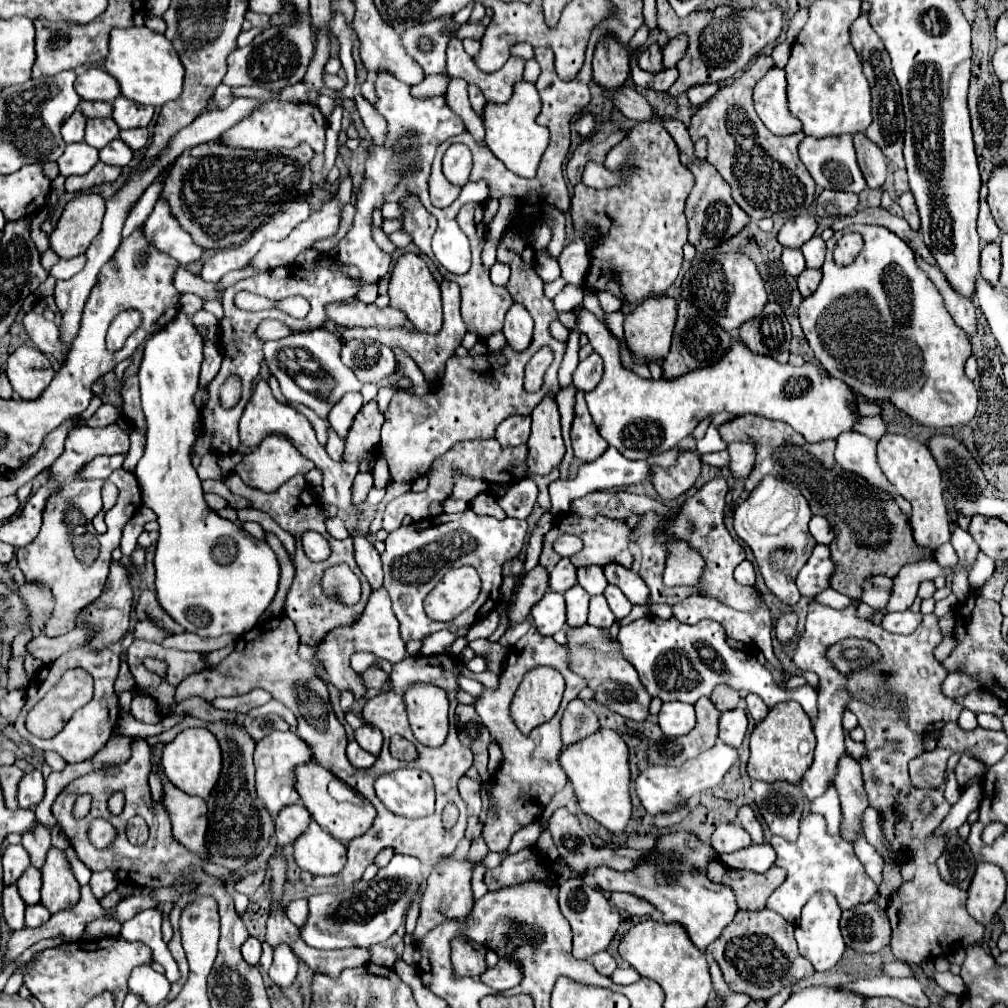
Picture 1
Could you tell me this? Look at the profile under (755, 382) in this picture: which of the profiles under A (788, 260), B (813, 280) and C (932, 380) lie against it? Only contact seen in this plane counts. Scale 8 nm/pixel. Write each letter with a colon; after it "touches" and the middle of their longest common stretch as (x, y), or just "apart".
A: apart
B: apart
C: touches (827, 371)

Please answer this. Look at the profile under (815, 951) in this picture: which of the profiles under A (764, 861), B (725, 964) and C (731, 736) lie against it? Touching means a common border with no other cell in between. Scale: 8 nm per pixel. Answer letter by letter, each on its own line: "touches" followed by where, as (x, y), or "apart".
A: apart
B: touches (799, 951)
C: apart

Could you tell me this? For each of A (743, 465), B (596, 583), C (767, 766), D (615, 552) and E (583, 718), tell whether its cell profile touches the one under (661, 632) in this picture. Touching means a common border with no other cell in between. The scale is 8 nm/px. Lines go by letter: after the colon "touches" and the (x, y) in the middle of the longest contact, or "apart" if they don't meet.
A: apart
B: apart
C: touches (799, 703)
D: apart
E: apart

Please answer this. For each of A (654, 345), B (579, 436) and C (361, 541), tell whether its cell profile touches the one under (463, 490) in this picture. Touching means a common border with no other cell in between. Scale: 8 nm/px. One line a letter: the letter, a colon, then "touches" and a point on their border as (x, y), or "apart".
A: apart
B: apart
C: apart

